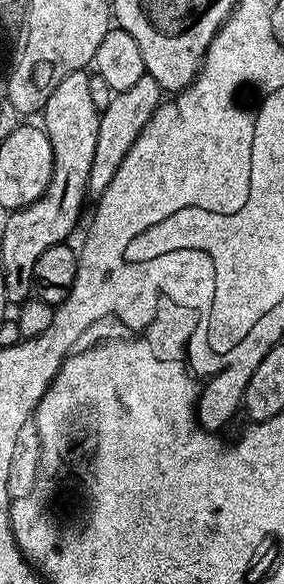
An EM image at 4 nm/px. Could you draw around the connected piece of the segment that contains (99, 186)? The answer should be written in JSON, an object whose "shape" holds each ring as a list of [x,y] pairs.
{"shape":[[[142,74],[140,80],[132,84],[132,87],[119,90],[115,93],[104,110],[99,113],[95,155],[92,158],[91,171],[88,176],[87,191],[94,196],[102,194],[116,171],[123,163],[128,149],[136,142],[137,136],[143,131],[144,125],[161,105],[164,92],[159,88],[156,80],[150,74]]]}

